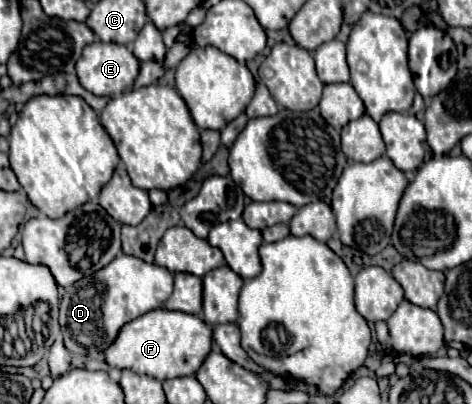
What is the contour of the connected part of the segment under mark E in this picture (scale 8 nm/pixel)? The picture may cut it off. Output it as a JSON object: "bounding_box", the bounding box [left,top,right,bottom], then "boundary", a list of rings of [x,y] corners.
{"bounding_box":[76,41,140,97],"boundary":[[[94,41],[94,43],[86,45],[82,57],[78,59],[76,73],[78,73],[80,85],[86,91],[90,91],[98,97],[118,97],[120,93],[134,87],[134,81],[140,73],[140,61],[134,57],[134,53],[126,45]]]}

